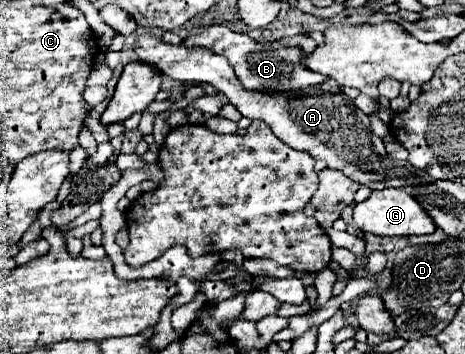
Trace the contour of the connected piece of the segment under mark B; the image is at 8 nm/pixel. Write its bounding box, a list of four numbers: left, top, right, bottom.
[181,24,325,94]

